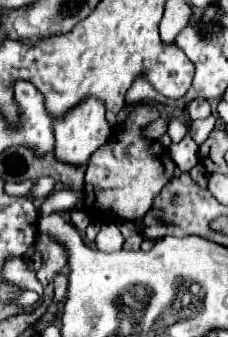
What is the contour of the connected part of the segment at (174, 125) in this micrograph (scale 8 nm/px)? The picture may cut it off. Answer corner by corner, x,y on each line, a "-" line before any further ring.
172,120
168,124
168,136
172,138
172,142
180,142
186,136
186,132
188,132
188,128
180,120

